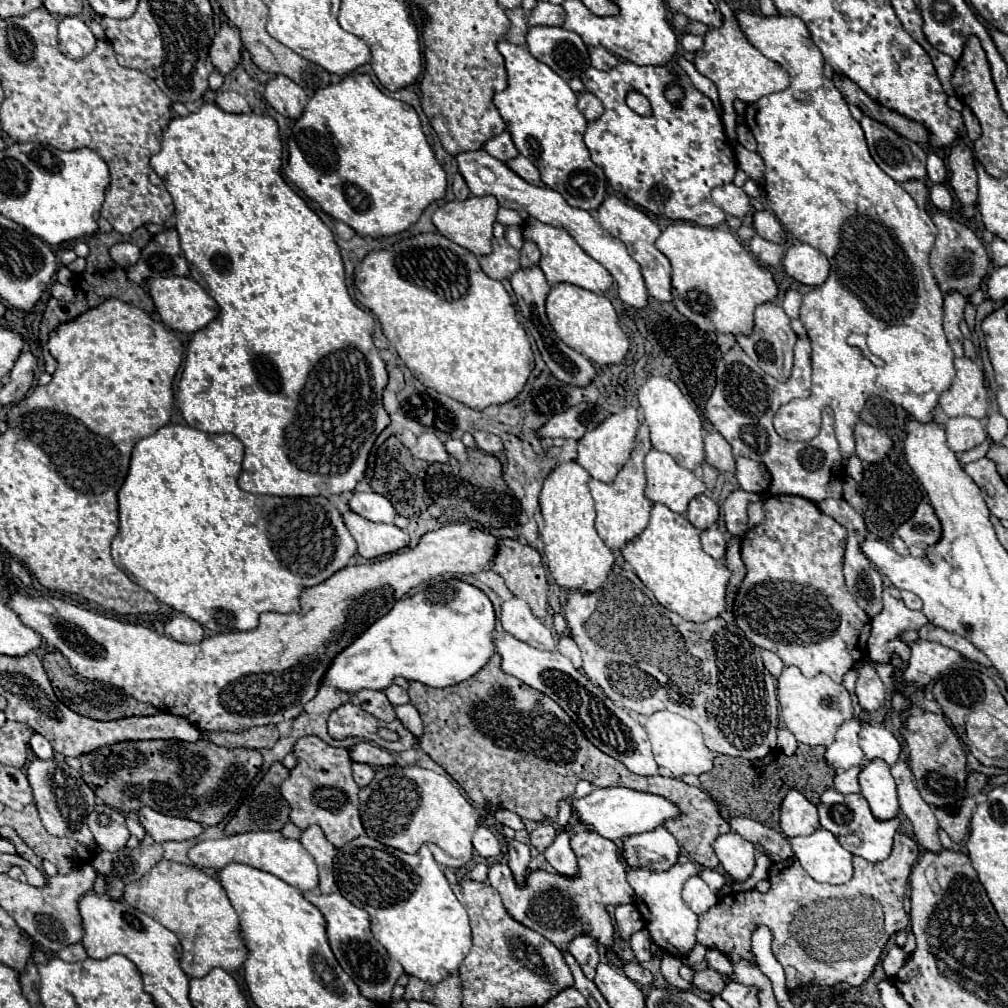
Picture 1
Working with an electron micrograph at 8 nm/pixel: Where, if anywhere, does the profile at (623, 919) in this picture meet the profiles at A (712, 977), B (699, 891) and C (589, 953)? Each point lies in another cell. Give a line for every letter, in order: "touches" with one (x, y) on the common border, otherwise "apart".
A: apart
B: apart
C: apart

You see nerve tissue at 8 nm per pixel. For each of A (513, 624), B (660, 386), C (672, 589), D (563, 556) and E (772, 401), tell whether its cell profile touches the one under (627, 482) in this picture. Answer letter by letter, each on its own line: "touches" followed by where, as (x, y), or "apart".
A: apart
B: touches (649, 431)
C: touches (641, 531)
D: touches (594, 520)
E: apart

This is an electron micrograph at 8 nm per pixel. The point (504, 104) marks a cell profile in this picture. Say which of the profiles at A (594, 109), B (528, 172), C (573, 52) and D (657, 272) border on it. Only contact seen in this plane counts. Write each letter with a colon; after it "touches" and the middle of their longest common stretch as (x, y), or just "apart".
A: touches (579, 109)
B: touches (535, 167)
C: touches (547, 65)
D: touches (601, 203)

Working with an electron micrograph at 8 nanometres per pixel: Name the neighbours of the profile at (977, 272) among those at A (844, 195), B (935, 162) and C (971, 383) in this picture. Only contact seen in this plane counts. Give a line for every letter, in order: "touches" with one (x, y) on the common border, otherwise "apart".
A: touches (929, 255)
B: apart
C: apart

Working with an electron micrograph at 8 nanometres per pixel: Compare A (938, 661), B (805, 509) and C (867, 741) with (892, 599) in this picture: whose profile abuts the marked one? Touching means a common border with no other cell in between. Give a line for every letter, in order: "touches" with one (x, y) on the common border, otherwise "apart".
A: touches (908, 654)
B: touches (868, 638)
C: apart

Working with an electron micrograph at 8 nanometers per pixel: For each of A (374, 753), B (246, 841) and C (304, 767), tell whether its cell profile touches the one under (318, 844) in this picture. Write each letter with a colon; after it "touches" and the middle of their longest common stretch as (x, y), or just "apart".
A: apart
B: touches (313, 860)
C: touches (323, 833)

